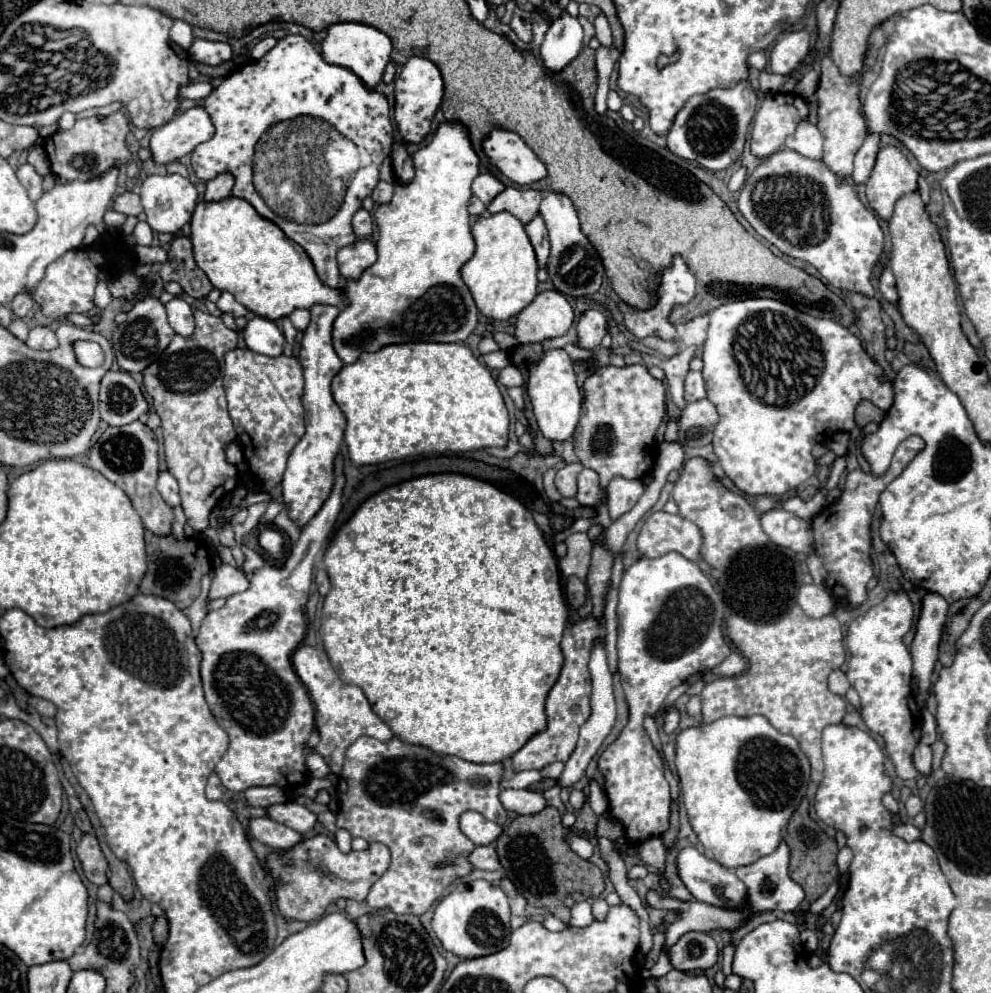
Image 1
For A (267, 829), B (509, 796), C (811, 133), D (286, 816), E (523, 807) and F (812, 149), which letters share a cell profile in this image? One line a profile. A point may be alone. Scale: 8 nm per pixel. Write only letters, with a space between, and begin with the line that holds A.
A
B E
C F
D

